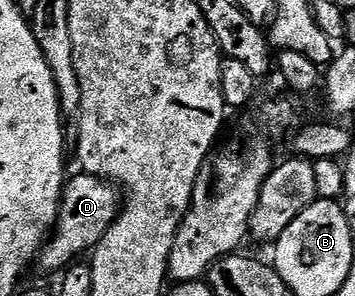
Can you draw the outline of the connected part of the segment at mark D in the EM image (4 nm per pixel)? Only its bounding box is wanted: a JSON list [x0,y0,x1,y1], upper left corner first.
[36,173,119,272]

